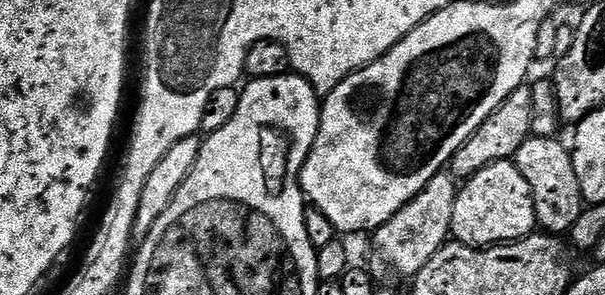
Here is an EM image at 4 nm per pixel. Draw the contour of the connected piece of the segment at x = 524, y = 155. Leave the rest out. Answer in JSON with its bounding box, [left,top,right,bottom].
[515,135,587,234]

